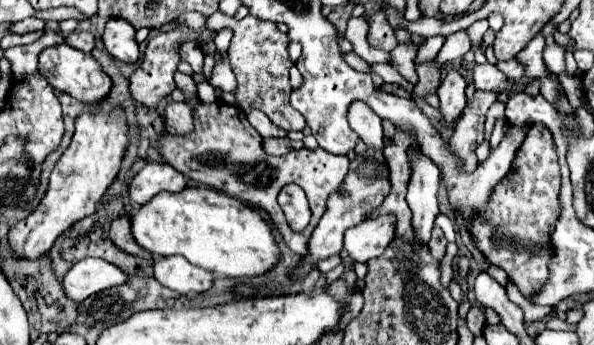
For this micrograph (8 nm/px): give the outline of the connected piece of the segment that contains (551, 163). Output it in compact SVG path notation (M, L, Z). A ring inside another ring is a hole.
M533 124L529 128L529 132L527 132L527 136L523 140L523 146L517 150L515 170L517 172L507 174L493 188L487 212L473 222L471 232L477 238L477 248L489 258L489 262L503 268L509 274L509 278L519 286L523 296L529 298L547 280L547 274L549 274L547 262L549 262L549 258L553 254L553 250L549 246L549 232L551 232L551 226L555 226L557 216L559 216L557 196L559 196L559 184L561 184L561 170L559 170L559 162L557 162L557 148L555 148L555 142L553 142L551 132L547 130L547 126Z

